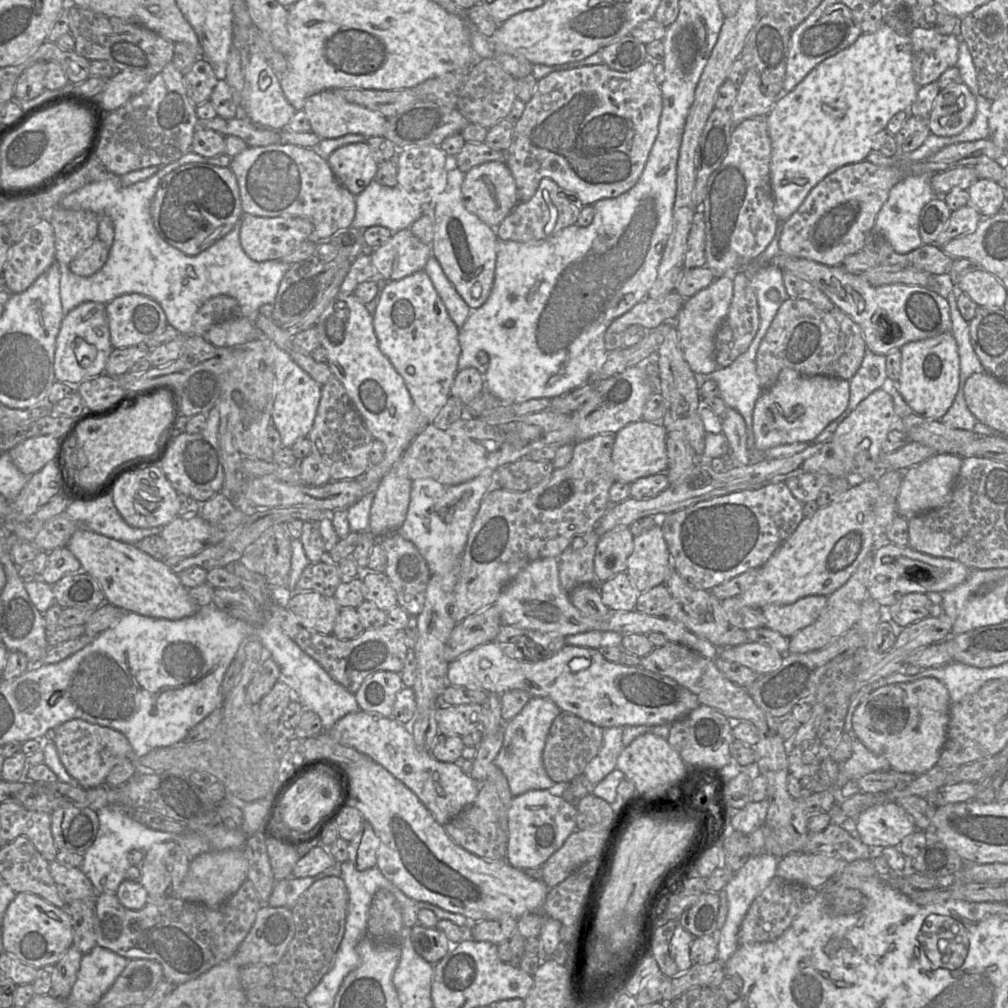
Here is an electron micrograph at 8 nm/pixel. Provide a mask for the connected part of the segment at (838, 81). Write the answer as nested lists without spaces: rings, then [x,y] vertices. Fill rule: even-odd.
[[[882,22],[876,32],[862,33],[852,45],[819,63],[792,91],[783,93],[779,96],[775,105],[766,116],[768,132],[772,144],[770,182],[774,198],[774,212],[778,217],[779,222],[784,223],[793,213],[795,213],[812,188],[827,175],[845,165],[864,161],[872,151],[874,136],[879,131],[886,129],[889,120],[896,113],[909,110],[916,100],[919,88],[920,86],[918,86],[913,79],[912,45],[909,36],[896,33],[892,28]]]

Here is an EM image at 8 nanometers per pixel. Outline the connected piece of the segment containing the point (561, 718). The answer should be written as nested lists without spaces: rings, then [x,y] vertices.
[[[561,711],[550,727],[543,751],[543,764],[555,783],[570,783],[580,777],[586,765],[597,755],[603,742],[604,728],[572,713]]]

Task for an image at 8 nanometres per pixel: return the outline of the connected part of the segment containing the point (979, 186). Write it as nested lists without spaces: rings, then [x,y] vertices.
[[[979,179],[967,190],[969,206],[979,212],[982,218],[996,215],[1002,210],[1005,192],[1000,184],[992,179]]]

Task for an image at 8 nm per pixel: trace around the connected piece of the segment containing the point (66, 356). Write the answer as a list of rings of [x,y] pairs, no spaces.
[[[87,301],[64,315],[54,355],[54,374],[58,381],[81,383],[104,373],[107,359],[113,350],[106,315],[106,304]]]

